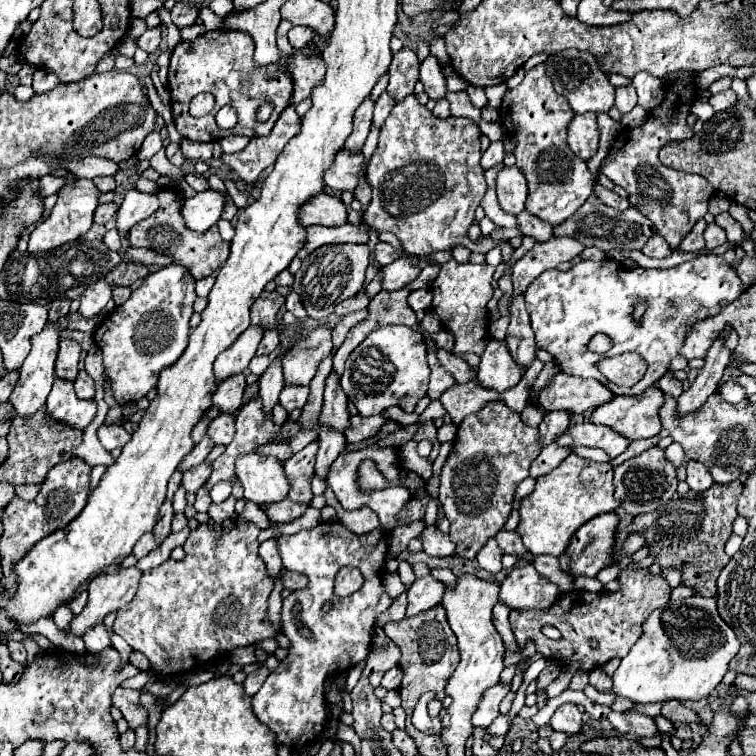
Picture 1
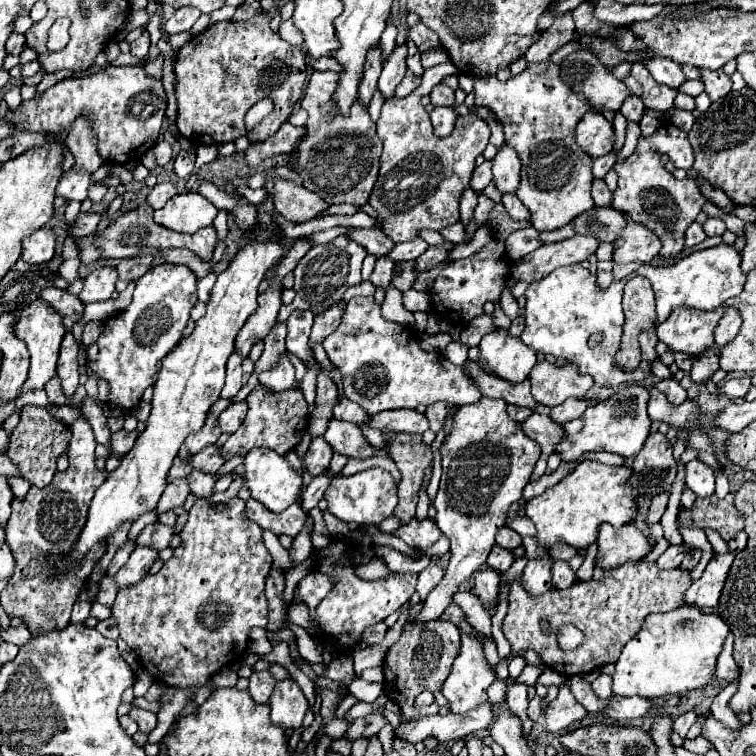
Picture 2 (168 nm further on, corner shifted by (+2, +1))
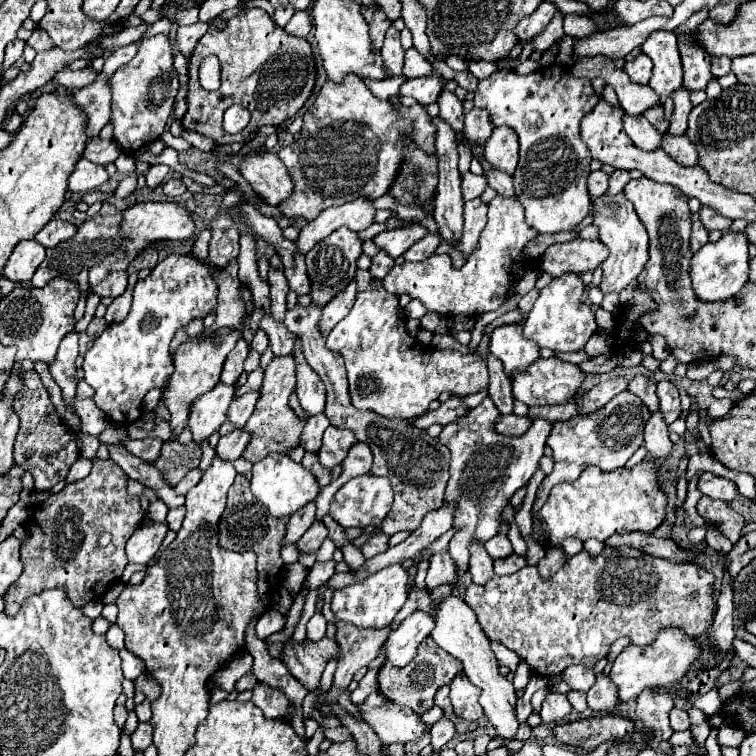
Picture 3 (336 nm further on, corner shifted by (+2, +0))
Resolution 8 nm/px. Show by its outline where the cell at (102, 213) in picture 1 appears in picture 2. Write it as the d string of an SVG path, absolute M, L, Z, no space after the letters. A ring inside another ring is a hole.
M82 213L76 219L74 227L68 229L68 233L70 235L78 235L78 237L86 237L86 235L90 235L90 233L96 231L96 227L100 223L100 217L102 217L102 213Z

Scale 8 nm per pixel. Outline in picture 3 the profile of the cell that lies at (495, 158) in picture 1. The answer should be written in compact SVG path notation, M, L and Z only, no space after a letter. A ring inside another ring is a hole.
M472 172L462 174L460 180L462 180L462 194L464 194L464 200L478 198L478 196L486 190L486 186L488 186L486 176L476 176L476 174L472 174Z

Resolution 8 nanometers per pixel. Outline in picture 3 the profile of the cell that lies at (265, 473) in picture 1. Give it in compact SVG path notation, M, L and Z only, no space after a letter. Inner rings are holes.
M270 454L264 456L260 462L256 462L252 468L250 490L268 508L270 516L274 518L292 516L296 510L314 502L320 494L320 486L316 484L316 478L302 464L292 462L286 454Z

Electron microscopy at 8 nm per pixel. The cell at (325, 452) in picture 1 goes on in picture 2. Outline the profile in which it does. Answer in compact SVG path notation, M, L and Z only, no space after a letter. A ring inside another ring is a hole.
M324 471L324 473L320 473L318 477L314 477L314 479L310 481L310 485L306 487L306 491L302 493L302 509L304 509L306 513L310 513L310 509L318 505L318 501L322 499L322 495L324 495L324 491L326 491L330 479L332 479L330 471Z

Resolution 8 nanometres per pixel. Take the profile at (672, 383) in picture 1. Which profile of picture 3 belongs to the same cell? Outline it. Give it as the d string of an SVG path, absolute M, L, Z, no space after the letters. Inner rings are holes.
M662 380L662 382L658 382L658 398L660 398L660 410L664 414L666 424L672 424L682 414L678 388L672 382Z

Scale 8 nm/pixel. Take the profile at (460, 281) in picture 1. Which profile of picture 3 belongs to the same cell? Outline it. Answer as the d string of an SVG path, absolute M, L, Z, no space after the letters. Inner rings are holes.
M498 194L488 204L488 224L480 234L480 244L460 270L452 268L446 254L434 254L424 262L396 264L384 278L384 288L396 296L408 294L410 298L420 300L428 312L438 314L440 310L442 316L456 316L468 310L498 310L510 292L510 286L518 282L526 270L534 268L542 274L540 264L524 252L526 244L536 236L538 232L524 220L524 208L518 196Z

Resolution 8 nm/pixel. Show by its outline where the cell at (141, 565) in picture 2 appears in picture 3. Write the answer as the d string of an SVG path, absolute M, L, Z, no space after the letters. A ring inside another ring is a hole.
M142 522L142 526L126 542L126 556L130 564L148 564L160 550L168 532L166 522Z

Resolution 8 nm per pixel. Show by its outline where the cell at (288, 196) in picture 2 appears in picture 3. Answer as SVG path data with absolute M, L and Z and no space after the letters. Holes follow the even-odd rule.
M272 152L246 154L240 162L240 174L270 206L278 206L292 194L292 180L282 160Z

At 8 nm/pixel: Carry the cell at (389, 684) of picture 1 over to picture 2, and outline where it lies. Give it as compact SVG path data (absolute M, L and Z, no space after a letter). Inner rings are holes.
M382 693L382 695L380 695L380 697L378 697L378 699L372 703L357 702L346 714L346 721L352 723L357 718L371 714L376 709L384 707L386 703L388 703L386 693Z

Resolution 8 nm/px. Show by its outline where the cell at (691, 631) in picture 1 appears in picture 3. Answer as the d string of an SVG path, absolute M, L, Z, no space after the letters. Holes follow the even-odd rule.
M666 628L658 634L656 642L652 646L628 646L624 652L618 654L618 658L612 664L610 678L618 688L620 702L628 702L638 698L638 694L644 688L662 688L670 690L676 686L682 676L690 670L690 666L700 656L700 648L694 638L686 636L680 628Z

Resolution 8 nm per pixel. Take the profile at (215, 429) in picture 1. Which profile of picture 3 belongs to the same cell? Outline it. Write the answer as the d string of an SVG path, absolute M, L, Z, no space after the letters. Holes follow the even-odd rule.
M258 390L256 392L248 392L248 394L240 396L240 398L234 398L234 402L228 408L228 418L234 422L234 426L242 428L248 422L248 418L254 412L254 406L256 406L258 398L260 398Z

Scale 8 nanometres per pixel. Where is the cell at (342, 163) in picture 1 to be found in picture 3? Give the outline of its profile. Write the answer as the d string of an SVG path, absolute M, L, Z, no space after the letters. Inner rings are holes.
M346 76L342 84L328 80L318 92L314 106L304 114L302 140L304 144L290 144L278 152L294 182L292 196L278 210L286 218L310 222L330 206L340 206L360 196L384 196L398 176L408 140L428 154L436 152L436 126L426 106L396 108L390 100L376 98L358 76Z

